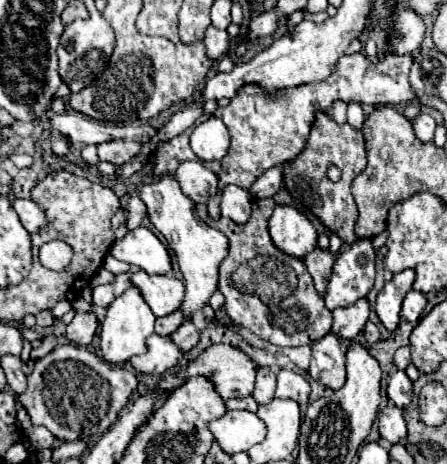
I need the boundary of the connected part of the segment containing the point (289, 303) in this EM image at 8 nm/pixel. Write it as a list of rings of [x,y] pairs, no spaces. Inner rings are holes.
[[[272,198],[254,200],[252,216],[246,224],[236,224],[228,218],[212,220],[206,212],[206,204],[196,204],[196,212],[200,220],[228,238],[228,256],[220,264],[220,284],[218,290],[226,298],[226,314],[228,318],[244,328],[250,328],[260,338],[276,344],[276,346],[304,346],[320,340],[330,332],[332,312],[324,306],[324,300],[318,296],[312,276],[306,270],[306,264],[298,258],[292,258],[278,250],[268,234],[268,220],[274,212],[276,202]],[[240,266],[248,266],[248,274],[244,276],[244,292],[234,284],[234,272]]]

